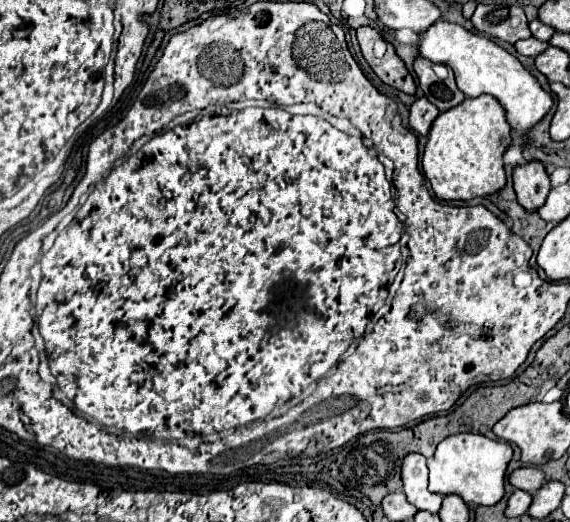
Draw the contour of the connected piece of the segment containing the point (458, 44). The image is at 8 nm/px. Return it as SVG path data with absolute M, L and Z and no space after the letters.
M439 20L419 36L421 36L419 54L431 62L449 66L455 72L455 82L465 96L475 98L481 94L491 94L501 102L501 106L507 112L507 122L511 126L509 148L513 146L525 148L527 128L537 124L553 106L551 94L539 86L537 78L529 70L525 70L515 56L497 46L493 40L473 34L459 24Z

